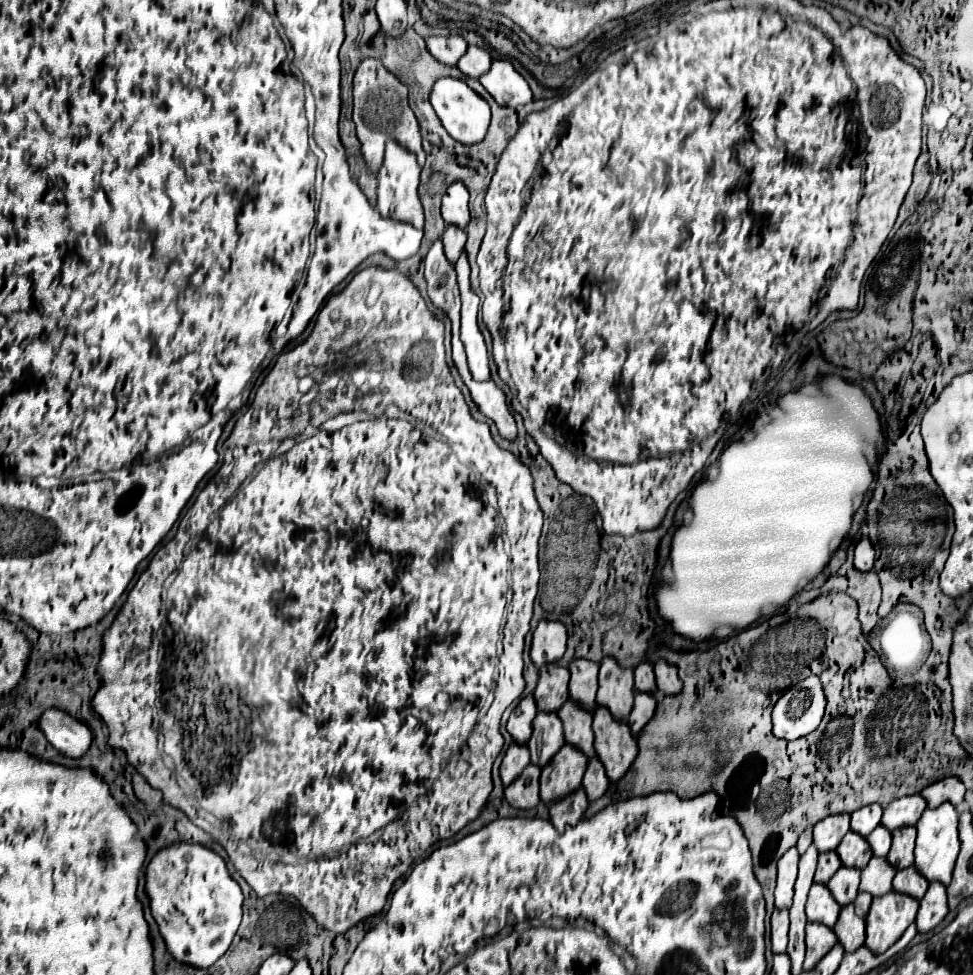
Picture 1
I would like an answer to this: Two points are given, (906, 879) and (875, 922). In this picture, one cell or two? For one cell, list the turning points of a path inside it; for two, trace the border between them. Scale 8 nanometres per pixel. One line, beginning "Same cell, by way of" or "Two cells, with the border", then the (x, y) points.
Two cells, with the border (893, 890), (897, 891), (898, 893), (903, 893), (904, 895), (909, 895), (910, 897), (917, 899), (919, 902)

